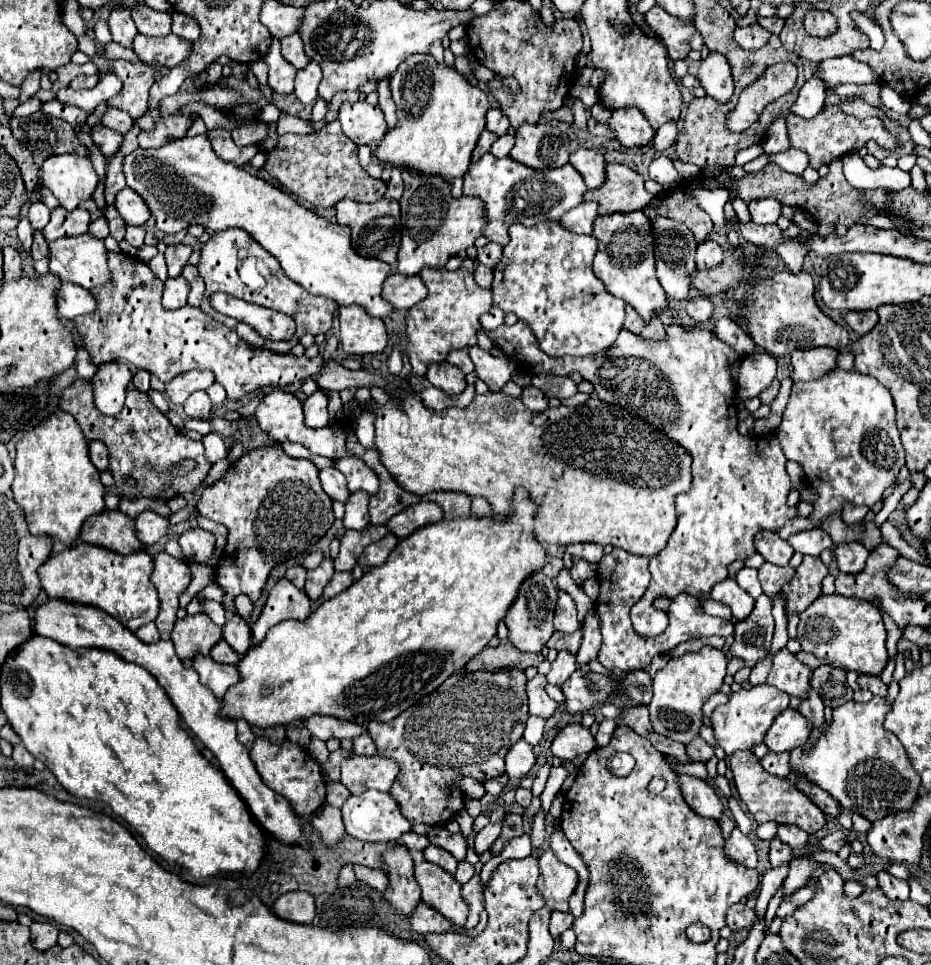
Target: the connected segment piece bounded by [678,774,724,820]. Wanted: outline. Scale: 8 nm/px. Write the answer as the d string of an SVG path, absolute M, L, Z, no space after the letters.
M680 774L678 784L680 784L684 800L688 802L688 806L694 812L698 812L700 816L706 816L706 818L714 818L714 820L718 820L722 816L722 810L724 810L722 802L720 802L716 790L708 782L688 776L688 774Z

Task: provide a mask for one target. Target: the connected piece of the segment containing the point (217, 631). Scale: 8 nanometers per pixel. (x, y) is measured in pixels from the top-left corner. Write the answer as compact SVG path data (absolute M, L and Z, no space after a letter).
M194 614L176 620L172 642L180 660L190 660L194 654L208 654L222 640L222 626L216 626L208 614Z

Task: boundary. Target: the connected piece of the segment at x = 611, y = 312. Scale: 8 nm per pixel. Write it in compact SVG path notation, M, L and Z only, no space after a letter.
M558 220L538 222L530 228L516 222L508 226L508 232L510 242L504 246L502 260L494 266L494 306L498 306L506 314L516 314L520 322L528 324L538 340L540 350L552 358L562 358L566 354L588 356L610 348L622 330L626 318L626 304L620 298L612 296L592 272L592 260L598 250L596 238L574 234L566 230Z

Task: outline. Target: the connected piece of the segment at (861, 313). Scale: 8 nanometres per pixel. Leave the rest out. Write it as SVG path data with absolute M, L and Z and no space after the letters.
M850 310L850 312L844 312L844 320L850 326L850 330L862 336L870 328L874 328L874 324L878 324L878 312L876 310Z

